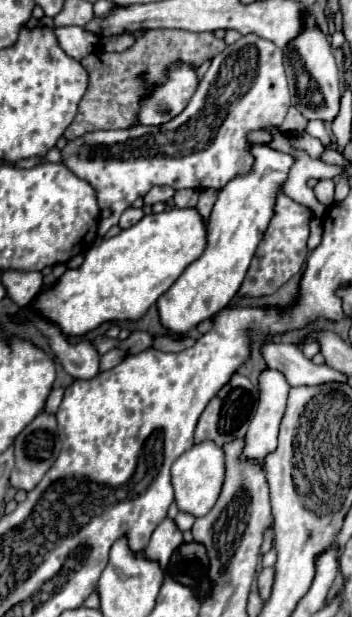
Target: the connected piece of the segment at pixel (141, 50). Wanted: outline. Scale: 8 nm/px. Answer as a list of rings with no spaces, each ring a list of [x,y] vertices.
[[[143,30],[135,44],[123,52],[105,52],[97,48],[81,60],[83,68],[89,72],[89,88],[79,104],[79,112],[73,124],[63,134],[67,140],[75,140],[87,132],[95,130],[125,130],[139,124],[137,112],[143,98],[147,98],[157,86],[165,84],[169,78],[169,68],[177,62],[201,66],[223,52],[227,44],[215,38],[213,32],[187,32],[187,30]]]

